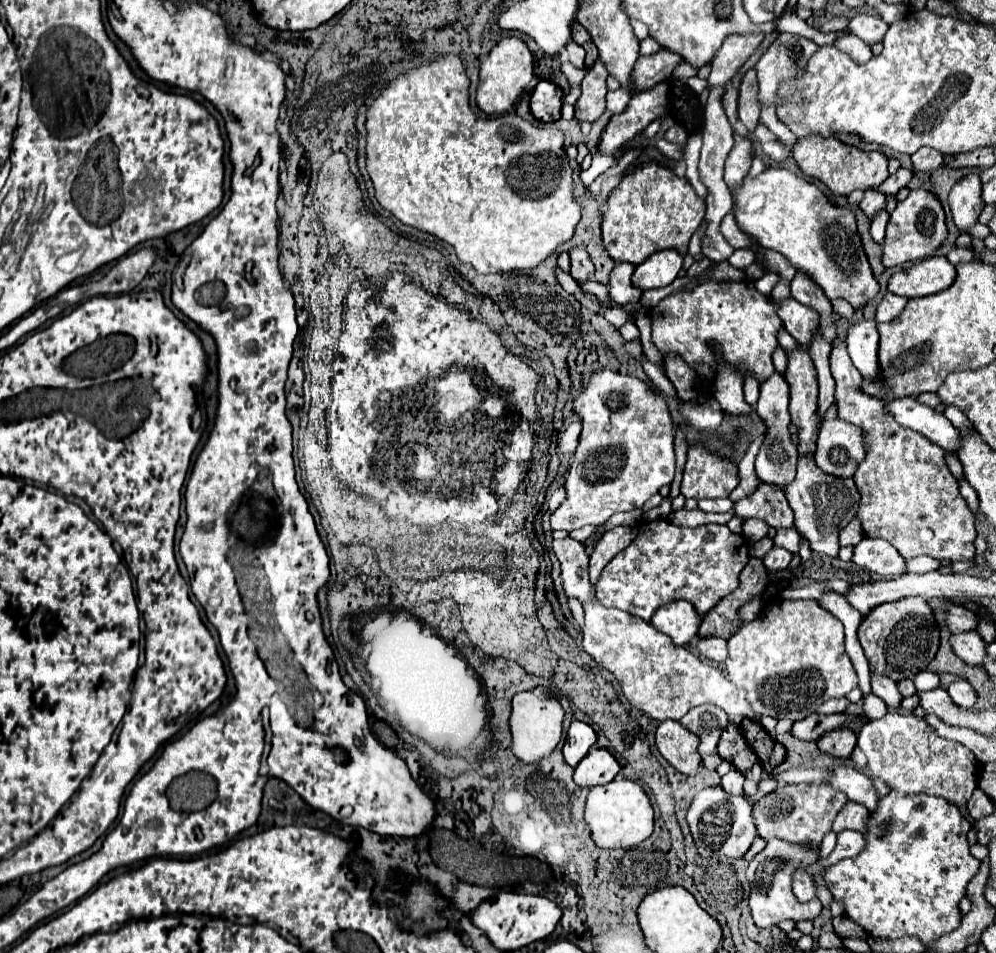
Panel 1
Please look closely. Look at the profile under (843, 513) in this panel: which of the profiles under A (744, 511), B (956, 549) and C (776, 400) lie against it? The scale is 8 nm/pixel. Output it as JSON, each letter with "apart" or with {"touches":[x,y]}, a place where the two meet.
{"A":{"touches":[789,506]},"B":{"touches":[858,495]},"C":{"touches":[794,473]}}

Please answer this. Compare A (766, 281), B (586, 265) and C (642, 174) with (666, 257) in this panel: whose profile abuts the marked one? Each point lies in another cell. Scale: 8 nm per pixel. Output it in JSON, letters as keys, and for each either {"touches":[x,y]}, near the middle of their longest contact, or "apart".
{"A":"apart","B":"apart","C":{"touches":[661,250]}}

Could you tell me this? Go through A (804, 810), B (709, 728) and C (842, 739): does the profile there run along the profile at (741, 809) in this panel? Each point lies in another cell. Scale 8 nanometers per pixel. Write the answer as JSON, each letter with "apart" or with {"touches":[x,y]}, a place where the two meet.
{"A":{"touches":[752,819]},"B":"apart","C":"apart"}

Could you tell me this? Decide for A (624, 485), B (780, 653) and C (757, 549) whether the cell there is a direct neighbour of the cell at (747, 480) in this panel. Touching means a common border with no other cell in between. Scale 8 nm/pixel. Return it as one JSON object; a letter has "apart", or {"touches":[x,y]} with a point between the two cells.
{"A":"apart","B":"apart","C":"apart"}

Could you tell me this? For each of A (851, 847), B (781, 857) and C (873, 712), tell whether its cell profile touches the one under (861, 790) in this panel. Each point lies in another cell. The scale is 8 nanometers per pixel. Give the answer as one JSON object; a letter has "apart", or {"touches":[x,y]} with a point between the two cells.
{"A":"apart","B":"apart","C":"apart"}

